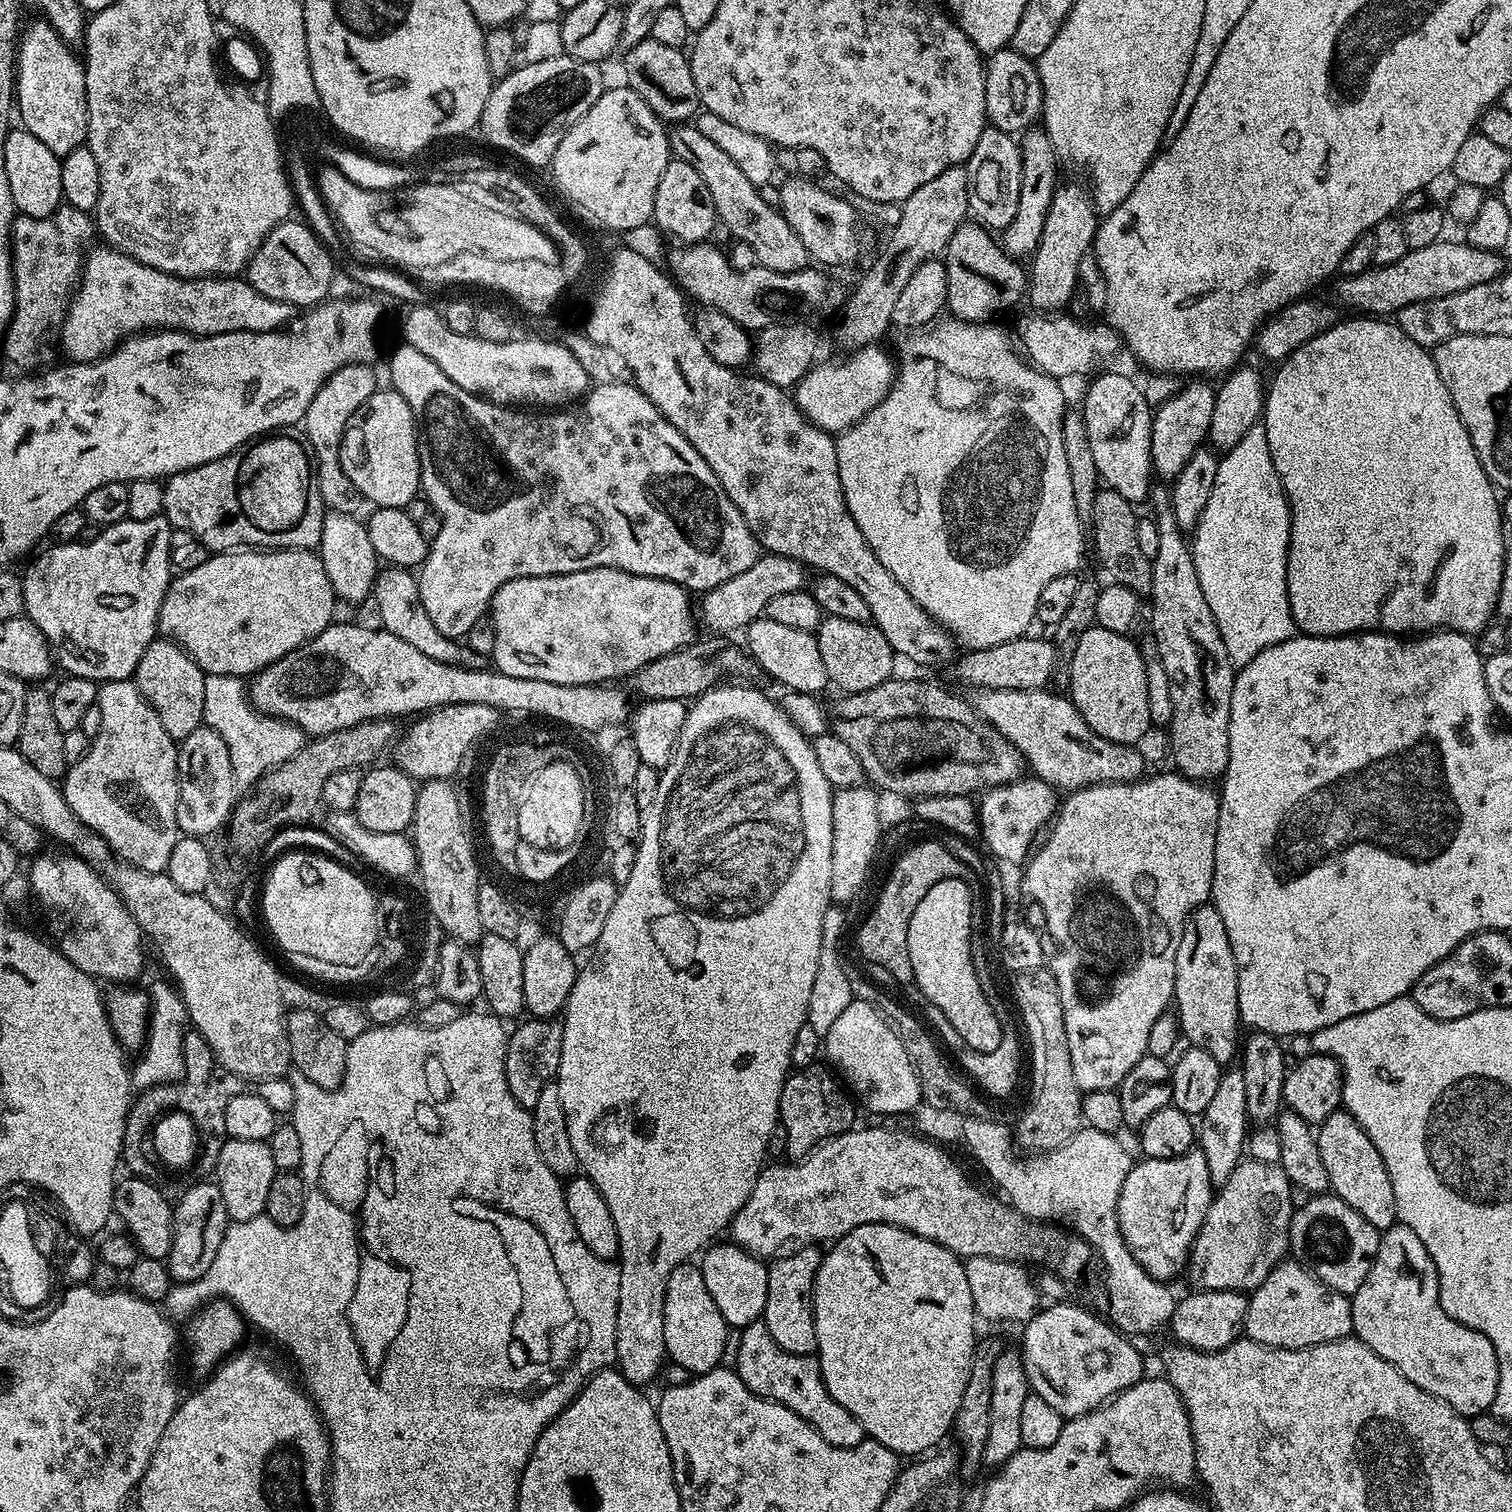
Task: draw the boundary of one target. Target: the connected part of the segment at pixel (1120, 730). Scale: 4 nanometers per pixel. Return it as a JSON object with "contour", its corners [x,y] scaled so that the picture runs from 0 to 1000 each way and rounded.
{"contour":[[[723,414],[713,422],[708,437],[708,462],[716,475],[729,488],[740,492],[753,493],[763,481],[761,464],[758,464],[758,446],[754,430],[748,420]]]}

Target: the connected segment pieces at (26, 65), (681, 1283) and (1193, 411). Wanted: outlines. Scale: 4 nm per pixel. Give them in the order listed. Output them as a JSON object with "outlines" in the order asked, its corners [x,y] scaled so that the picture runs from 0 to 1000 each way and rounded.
{"outlines":[[[[24,12],[21,17],[17,18],[15,26],[12,29],[11,38],[11,68],[12,79],[15,81],[15,87],[22,89],[25,94],[30,97],[30,99],[35,101],[36,103],[42,104],[49,99],[56,97],[58,92],[58,71],[57,70],[57,52],[56,44],[52,36],[50,37],[48,32],[40,25],[36,17],[31,13]]],[[[460,835],[449,836],[443,843],[443,848],[440,851],[440,861],[439,862],[439,887],[440,897],[455,909],[468,907],[477,901],[479,891],[481,889],[483,879],[472,858],[470,858],[470,853],[467,853],[467,848],[464,848],[464,843]]],[[[794,250],[784,253],[786,255],[781,259],[776,260],[767,271],[764,271],[762,276],[762,311],[770,319],[774,319],[779,313],[782,313],[782,308],[787,306],[788,301],[799,290],[804,257],[796,253],[799,253]]]]}

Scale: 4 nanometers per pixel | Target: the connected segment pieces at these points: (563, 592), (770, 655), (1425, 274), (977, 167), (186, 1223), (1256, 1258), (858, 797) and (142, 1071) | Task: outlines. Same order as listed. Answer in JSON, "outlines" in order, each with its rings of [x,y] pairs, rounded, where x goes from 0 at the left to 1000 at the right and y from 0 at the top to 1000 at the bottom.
{"outlines":[[[[391,376],[390,377],[382,377],[377,380],[369,380],[368,381],[351,381],[351,382],[340,382],[335,385],[328,391],[324,400],[324,407],[327,414],[327,430],[325,436],[328,436],[327,444],[332,446],[337,446],[340,448],[356,448],[358,451],[369,451],[370,452],[396,452],[407,451],[411,448],[415,448],[421,444],[425,440],[433,438],[433,435],[438,435],[440,433],[453,429],[458,425],[461,420],[461,411],[459,409],[459,399],[456,397],[456,392],[450,386],[446,386],[438,382],[430,382],[425,380],[417,380],[414,377],[408,376]]],[[[506,406],[502,407],[498,413],[495,413],[491,421],[493,431],[500,437],[503,445],[506,448],[511,447],[515,452],[519,452],[519,456],[542,459],[545,454],[548,454],[546,440],[544,438],[544,433],[541,430],[541,425],[537,418],[525,417],[525,414],[512,411],[512,409]]],[[[958,157],[949,159],[946,163],[933,165],[925,173],[919,173],[904,177],[901,181],[897,183],[890,183],[884,185],[884,196],[892,204],[895,204],[897,208],[909,208],[913,210],[920,210],[927,202],[933,202],[938,198],[948,198],[954,197],[956,194],[962,194],[964,192],[972,192],[972,189],[978,189],[980,187],[985,187],[988,183],[992,182],[993,175],[989,166],[983,165],[976,165],[975,163],[965,160],[962,161]]],[[[652,83],[638,110],[640,112],[640,134],[642,142],[652,151],[663,153],[673,140],[675,102],[673,92],[669,88]]],[[[142,782],[138,783],[127,783],[119,791],[119,794],[116,794],[114,802],[114,823],[111,827],[110,837],[113,846],[117,849],[124,849],[126,847],[134,845],[142,835],[142,829],[144,829],[144,823],[147,822],[147,816],[149,816],[151,811],[149,795],[147,795],[147,787],[144,787]]],[[[827,766],[821,767],[820,771],[816,774],[816,776],[813,776],[813,779],[811,779],[811,782],[806,784],[806,788],[802,790],[802,796],[798,800],[798,806],[792,813],[791,819],[788,821],[784,837],[784,844],[788,846],[788,851],[791,853],[813,853],[814,854],[822,855],[833,851],[833,849],[840,843],[841,839],[850,833],[852,828],[852,817],[853,816],[853,808],[854,808],[854,802],[856,801],[854,790],[856,790],[854,782],[852,781],[846,770],[838,770]]],[[[568,520],[565,521],[556,521],[550,528],[550,540],[552,541],[552,562],[550,563],[550,595],[554,599],[560,599],[560,595],[563,595],[569,590],[571,581],[574,579],[574,573],[579,566],[579,560],[582,558],[583,530],[576,521]]],[[[103,648],[97,655],[99,663],[98,685],[96,685],[91,702],[87,707],[87,718],[91,722],[107,717],[116,716],[121,710],[121,692],[124,682],[124,669],[118,656],[112,649],[110,649]]]]}

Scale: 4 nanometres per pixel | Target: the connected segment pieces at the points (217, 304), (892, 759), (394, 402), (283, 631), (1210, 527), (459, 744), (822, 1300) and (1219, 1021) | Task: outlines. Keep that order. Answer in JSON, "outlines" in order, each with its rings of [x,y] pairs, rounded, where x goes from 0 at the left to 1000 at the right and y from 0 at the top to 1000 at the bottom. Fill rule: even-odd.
{"outlines":[[[[62,163],[56,169],[52,190],[45,199],[45,205],[42,207],[41,220],[42,220],[42,233],[45,235],[43,236],[46,239],[65,238],[71,235],[77,228],[84,225],[85,222],[99,218],[118,218],[126,220],[128,222],[144,222],[147,220],[182,220],[187,218],[194,211],[193,202],[176,197],[176,194],[171,194],[171,192],[168,192],[168,189],[165,189],[163,185],[152,183],[116,183],[107,179],[102,179],[102,176],[97,176],[77,164],[67,163]]],[[[591,448],[583,451],[581,454],[578,454],[572,458],[565,458],[558,459],[555,461],[556,463],[549,468],[549,484],[560,491],[562,493],[562,496],[565,497],[567,504],[569,505],[572,514],[579,519],[582,524],[591,523],[600,528],[608,528],[614,526],[632,526],[642,527],[644,525],[648,525],[651,522],[656,521],[661,521],[669,517],[675,515],[676,511],[678,510],[679,506],[675,497],[671,495],[669,491],[661,485],[658,480],[653,479],[651,476],[647,476],[644,470],[644,466],[640,466],[635,460],[632,460],[630,458],[626,458],[622,452],[616,452],[614,450],[595,450]]],[[[249,258],[237,269],[234,276],[228,285],[226,295],[225,296],[224,304],[228,312],[226,315],[234,319],[235,325],[239,326],[249,336],[267,336],[269,337],[270,333],[276,330],[278,325],[278,300],[276,298],[276,284],[275,277],[266,261],[261,258]]],[[[200,362],[151,364],[138,367],[134,374],[116,382],[107,396],[103,411],[105,420],[118,426],[137,446],[166,448],[216,417],[220,412],[220,404],[222,400],[222,391],[208,364]]],[[[831,279],[827,282],[827,284],[824,284],[819,295],[809,300],[806,308],[806,316],[803,316],[803,324],[800,324],[800,332],[798,332],[798,337],[795,337],[795,343],[787,354],[792,388],[795,388],[795,393],[798,393],[798,401],[800,401],[803,411],[806,411],[808,425],[815,440],[825,439],[833,431],[845,425],[851,425],[858,417],[851,390],[851,372],[854,350],[854,339],[852,337],[852,330],[840,303],[837,284],[835,280]]],[[[296,466],[278,473],[270,481],[270,485],[265,486],[259,495],[259,505],[265,508],[275,517],[281,516],[295,516],[301,514],[307,499],[312,495],[312,491],[319,484],[323,484],[330,476],[331,472],[324,467],[318,466]]],[[[571,810],[562,813],[562,816],[552,821],[548,825],[550,826],[544,829],[542,839],[540,843],[540,849],[537,851],[540,894],[546,919],[549,919],[549,925],[552,925],[554,930],[560,930],[561,935],[567,940],[570,940],[572,948],[576,952],[583,954],[583,956],[586,956],[593,963],[606,964],[609,962],[616,961],[620,957],[618,955],[626,947],[628,949],[630,946],[634,930],[636,927],[637,921],[639,920],[639,911],[642,911],[642,901],[647,886],[647,882],[646,882],[647,871],[644,858],[642,858],[642,851],[639,848],[638,833],[628,827],[626,827],[626,824],[620,824],[620,821],[615,821],[607,816],[601,815],[599,812],[595,812],[591,810]]],[[[801,597],[790,601],[783,611],[782,620],[779,623],[776,652],[776,669],[782,687],[786,687],[785,690],[789,693],[798,694],[803,702],[808,705],[814,704],[821,690],[819,642],[808,604],[806,604]]]]}

